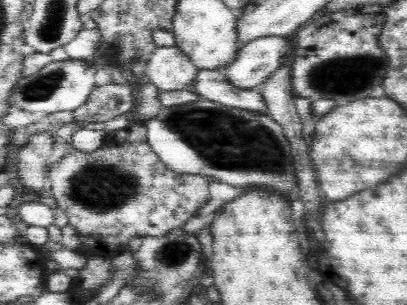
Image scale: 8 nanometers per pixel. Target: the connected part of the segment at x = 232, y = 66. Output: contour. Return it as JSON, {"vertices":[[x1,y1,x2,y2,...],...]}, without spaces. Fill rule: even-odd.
{"vertices":[[286,35,260,37,239,49,237,56,226,66,225,78,238,89,254,89,264,83,278,66,288,60]]}

